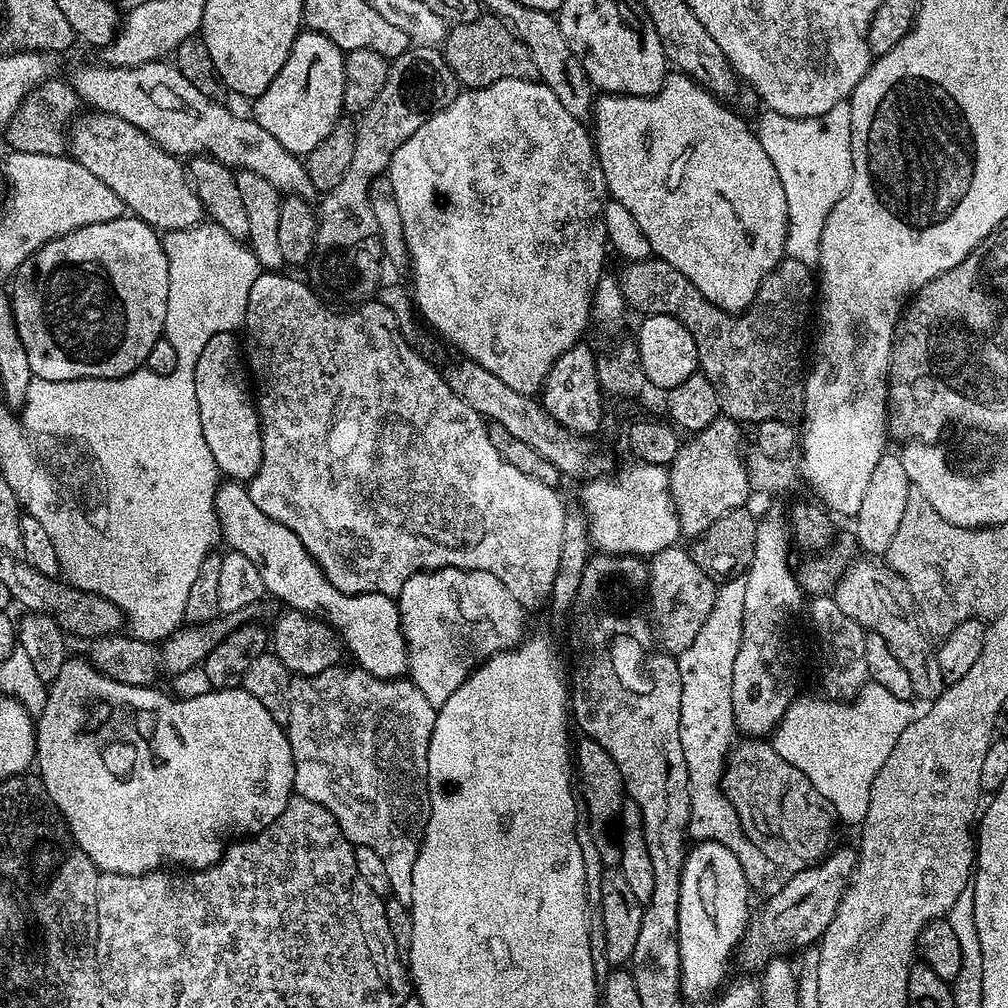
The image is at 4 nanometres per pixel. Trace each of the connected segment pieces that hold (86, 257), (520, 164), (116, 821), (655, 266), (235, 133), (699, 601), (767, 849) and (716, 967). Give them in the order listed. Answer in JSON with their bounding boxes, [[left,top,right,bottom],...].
[[10,214,168,380],[386,78,609,396],[35,658,294,876],[618,258,818,426],[70,60,314,198],[646,546,717,654],[723,738,838,873],[678,841,750,1001]]

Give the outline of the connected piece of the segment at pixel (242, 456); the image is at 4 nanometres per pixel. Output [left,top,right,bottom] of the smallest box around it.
[194,332,262,482]

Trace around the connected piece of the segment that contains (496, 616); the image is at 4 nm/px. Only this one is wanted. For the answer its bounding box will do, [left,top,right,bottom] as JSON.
[398,568,525,709]

